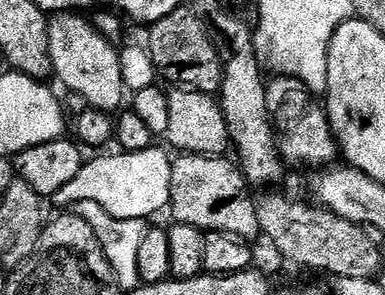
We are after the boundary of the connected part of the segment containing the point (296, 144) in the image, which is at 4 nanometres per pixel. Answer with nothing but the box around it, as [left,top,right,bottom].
[265,75,339,168]

